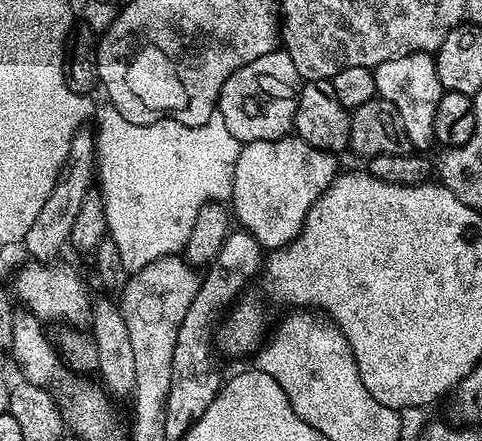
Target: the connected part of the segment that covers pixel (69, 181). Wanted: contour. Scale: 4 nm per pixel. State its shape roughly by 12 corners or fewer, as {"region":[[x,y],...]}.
{"region":[[81,130],[22,248],[52,262],[94,184],[96,137]]}

